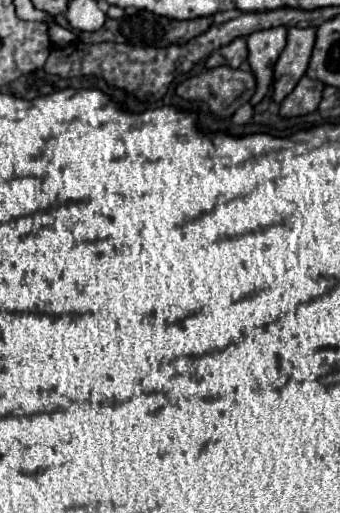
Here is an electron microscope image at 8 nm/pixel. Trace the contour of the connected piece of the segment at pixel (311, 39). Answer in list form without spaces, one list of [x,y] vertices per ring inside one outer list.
[[[311,26],[289,28],[287,46],[275,64],[275,94],[273,94],[275,102],[281,102],[305,74],[315,44],[315,32],[317,28]]]

